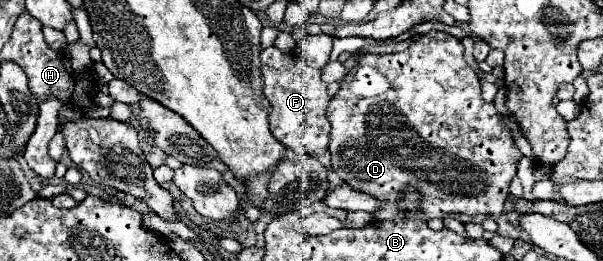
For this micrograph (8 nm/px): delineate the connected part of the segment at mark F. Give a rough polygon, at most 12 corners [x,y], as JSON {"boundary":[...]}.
{"boundary":[[261,52],[271,134],[297,154],[329,144],[321,70]]}

